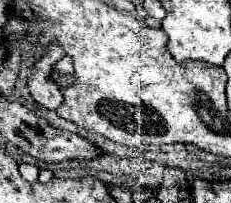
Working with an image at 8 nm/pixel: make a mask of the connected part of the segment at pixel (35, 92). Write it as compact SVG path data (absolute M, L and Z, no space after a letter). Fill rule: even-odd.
M53 43L49 47L49 53L43 55L37 63L35 63L35 71L29 77L29 93L31 97L45 109L57 109L63 103L63 95L57 89L57 85L53 85L53 81L49 81L49 73L53 71L53 65L65 55L63 47Z

